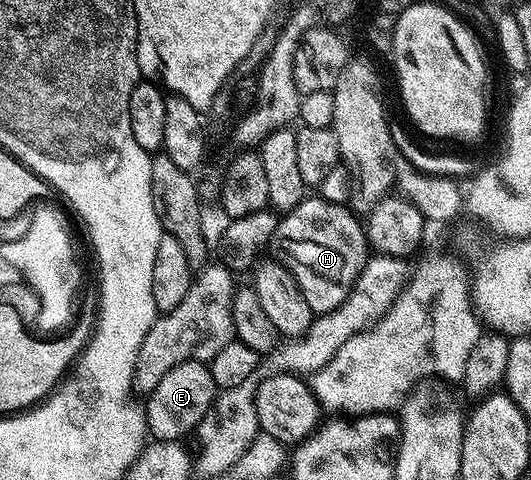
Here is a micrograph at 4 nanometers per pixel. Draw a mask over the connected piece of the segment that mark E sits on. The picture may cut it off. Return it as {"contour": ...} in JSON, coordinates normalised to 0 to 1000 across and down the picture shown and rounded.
{"contour":[[[358,748],[318,769],[318,777],[311,777],[303,794],[296,794],[296,810],[288,810],[273,831],[282,913],[292,919],[337,919],[347,913],[343,906],[358,908],[386,869],[386,860],[394,860],[394,852],[405,840],[407,821],[401,777],[390,756],[373,756],[369,748]]]}

